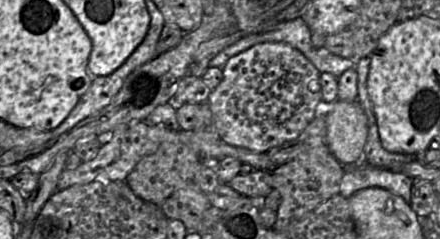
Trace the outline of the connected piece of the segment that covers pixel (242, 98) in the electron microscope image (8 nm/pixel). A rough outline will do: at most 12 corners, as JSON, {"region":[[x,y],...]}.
{"region":[[264,42],[207,103],[227,144],[267,153],[319,113],[320,72]]}

